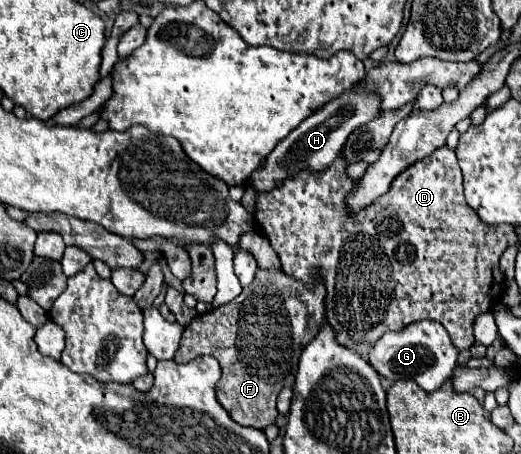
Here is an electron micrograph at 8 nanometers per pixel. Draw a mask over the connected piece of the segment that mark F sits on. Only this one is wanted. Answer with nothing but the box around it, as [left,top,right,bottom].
[175,269,325,429]

